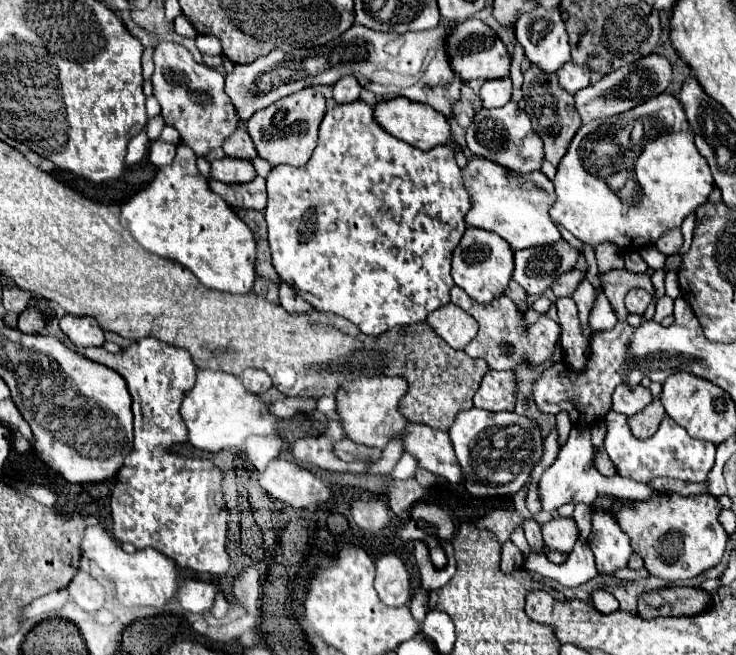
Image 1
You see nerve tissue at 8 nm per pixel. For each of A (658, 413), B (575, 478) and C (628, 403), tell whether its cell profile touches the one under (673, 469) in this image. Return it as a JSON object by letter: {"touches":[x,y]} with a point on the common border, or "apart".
{"A":{"touches":[642,438]},"B":{"touches":[631,479]},"C":{"touches":[620,413]}}

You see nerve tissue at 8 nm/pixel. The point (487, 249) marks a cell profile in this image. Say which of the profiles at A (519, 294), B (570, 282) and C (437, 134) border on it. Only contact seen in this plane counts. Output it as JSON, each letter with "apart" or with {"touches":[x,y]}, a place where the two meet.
{"A":{"touches":[507,285]},"B":"apart","C":"apart"}

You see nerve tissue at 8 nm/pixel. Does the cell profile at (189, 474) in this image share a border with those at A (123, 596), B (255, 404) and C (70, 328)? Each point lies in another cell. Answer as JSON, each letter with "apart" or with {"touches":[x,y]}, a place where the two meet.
{"A":{"touches":[163,554]},"B":{"touches":[181,406]},"C":{"touches":[91,346]}}

